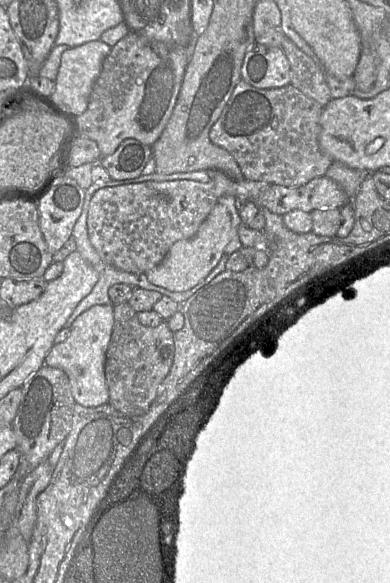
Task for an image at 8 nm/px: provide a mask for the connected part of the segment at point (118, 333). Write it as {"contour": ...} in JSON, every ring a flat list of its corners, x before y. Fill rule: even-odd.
{"contour":[[127,302,113,306,114,323,105,359,108,403,128,416,140,416,148,411,174,357,173,332,166,320,149,327,142,325,136,314]]}

